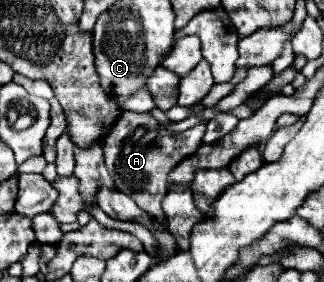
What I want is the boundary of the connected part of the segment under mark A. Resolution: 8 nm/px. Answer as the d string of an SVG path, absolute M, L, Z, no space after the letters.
M123 112L123 116L113 124L107 138L103 140L105 164L111 172L115 188L127 192L133 200L137 200L139 208L143 208L155 222L165 226L161 202L167 194L167 176L183 158L195 154L203 142L203 134L205 128L199 126L173 134L163 130L149 112Z

